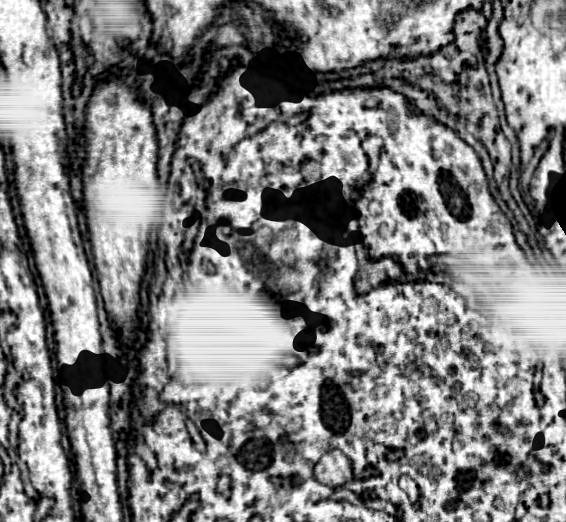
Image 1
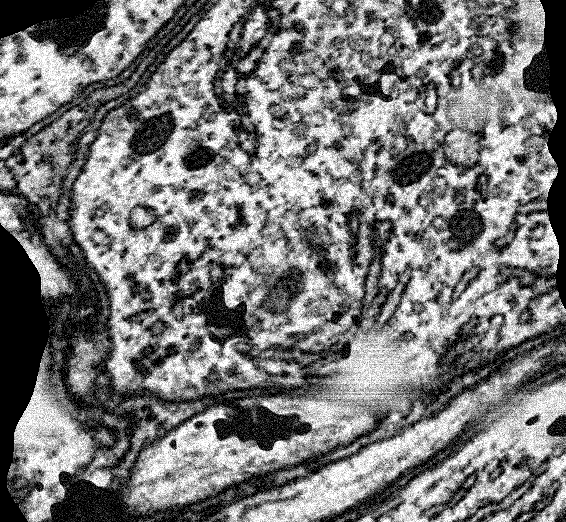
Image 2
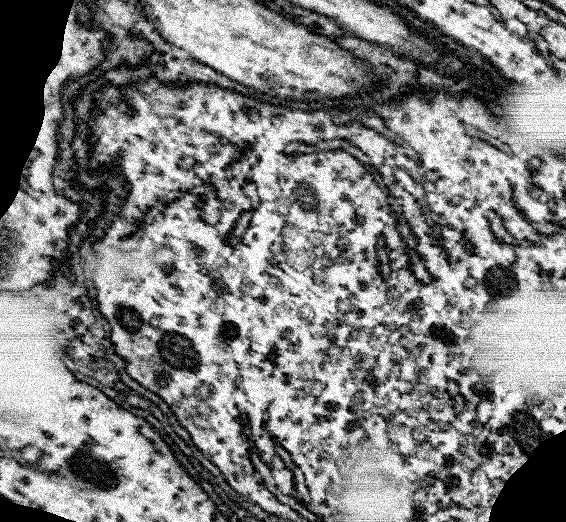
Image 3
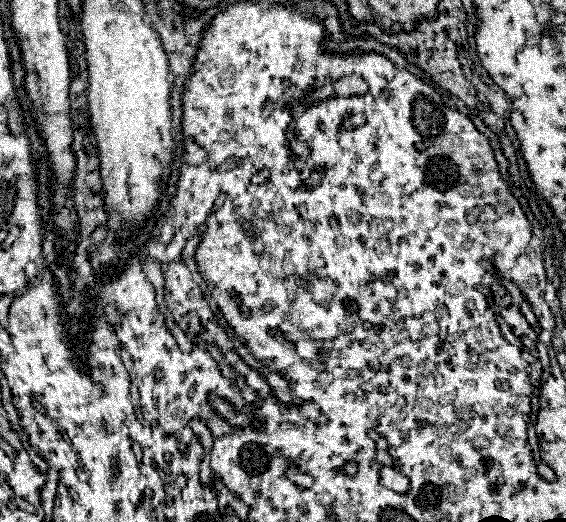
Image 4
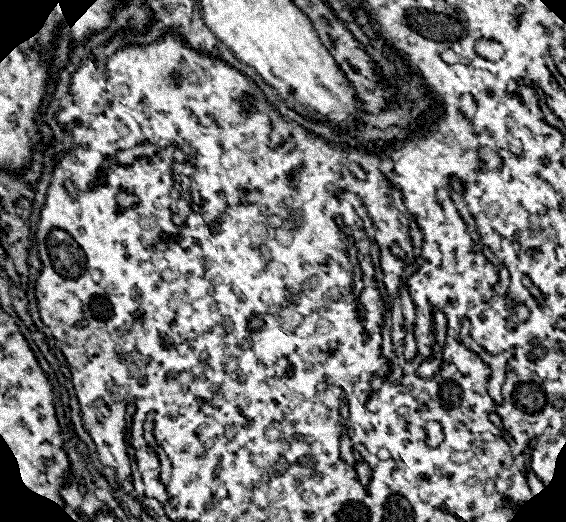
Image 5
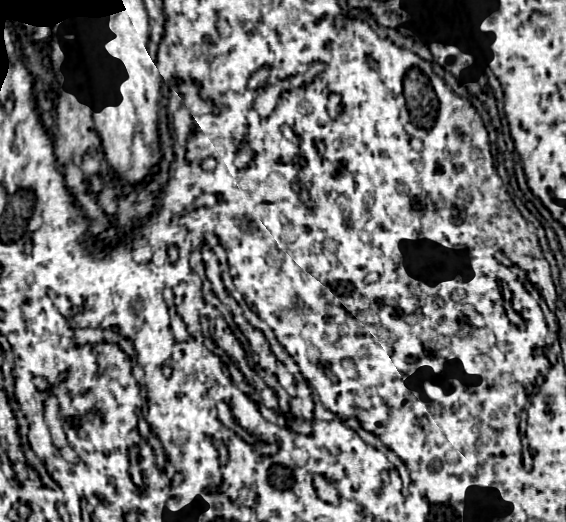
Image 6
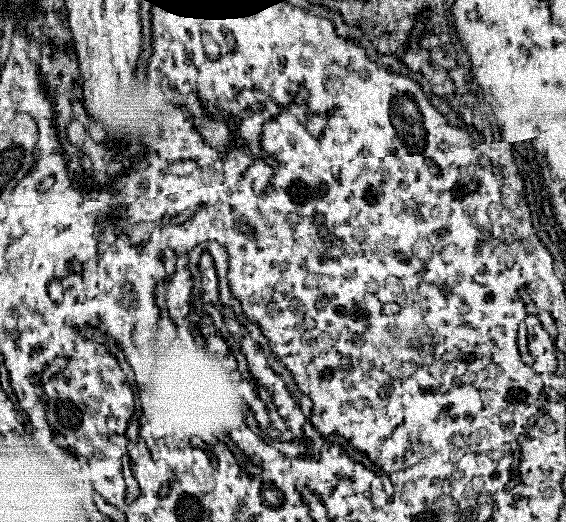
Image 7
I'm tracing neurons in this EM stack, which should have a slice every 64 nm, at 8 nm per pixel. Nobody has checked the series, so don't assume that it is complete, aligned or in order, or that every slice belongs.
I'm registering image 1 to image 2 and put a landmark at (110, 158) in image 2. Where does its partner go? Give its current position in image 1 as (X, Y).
(438, 137)

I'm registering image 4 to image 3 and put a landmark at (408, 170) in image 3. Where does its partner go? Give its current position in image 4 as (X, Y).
(186, 322)

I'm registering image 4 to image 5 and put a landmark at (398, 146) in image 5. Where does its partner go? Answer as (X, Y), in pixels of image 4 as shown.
(118, 250)

